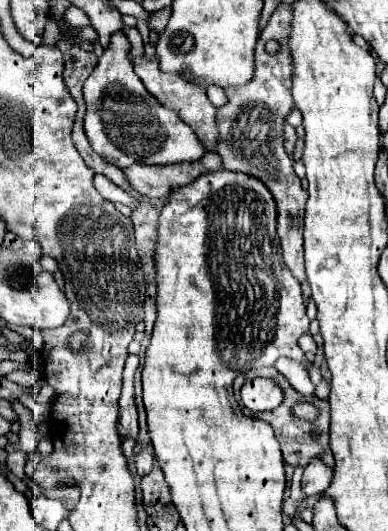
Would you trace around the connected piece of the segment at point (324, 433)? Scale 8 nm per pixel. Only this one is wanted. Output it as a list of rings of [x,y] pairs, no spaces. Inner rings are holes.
[[[281,375],[281,391],[283,391],[283,395],[285,395],[285,399],[283,399],[283,403],[281,403],[275,411],[271,411],[271,427],[273,427],[273,431],[275,431],[277,441],[281,443],[281,451],[283,451],[285,463],[289,463],[289,465],[293,465],[293,467],[297,467],[297,465],[305,467],[305,465],[309,463],[309,459],[319,457],[319,459],[323,459],[323,461],[331,467],[331,449],[329,449],[329,407],[327,407],[327,401],[321,401],[321,399],[317,399],[317,397],[313,397],[311,401],[307,401],[301,393],[297,393],[297,391],[289,385],[289,381],[287,381],[283,375]],[[297,403],[311,403],[311,405],[317,405],[317,409],[319,409],[317,419],[315,419],[313,423],[299,419],[299,417],[293,413],[293,407],[295,407]]]

